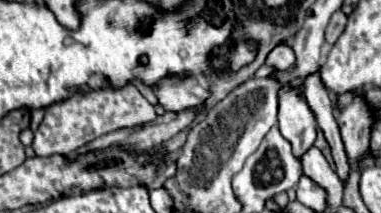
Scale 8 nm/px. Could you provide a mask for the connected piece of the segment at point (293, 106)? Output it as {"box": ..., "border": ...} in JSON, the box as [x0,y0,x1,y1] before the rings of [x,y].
{"box":[279,87,315,157],"border":[[[283,87],[279,91],[279,131],[293,145],[293,153],[297,157],[301,157],[315,141],[315,115],[291,87]]]}

